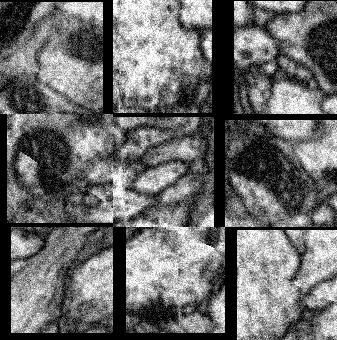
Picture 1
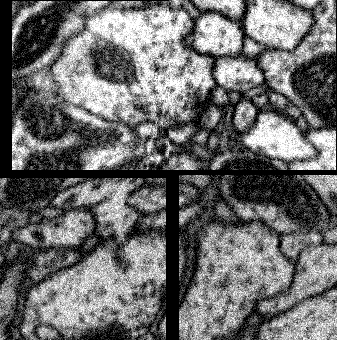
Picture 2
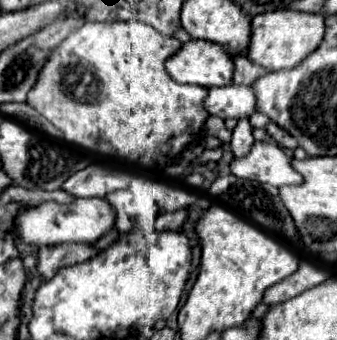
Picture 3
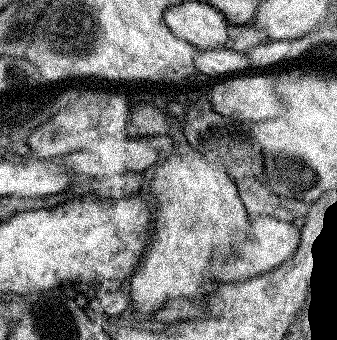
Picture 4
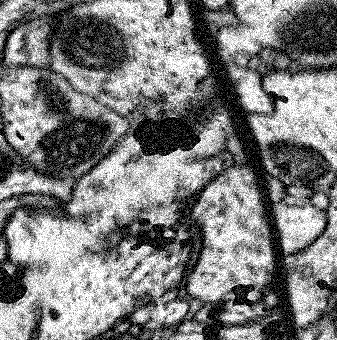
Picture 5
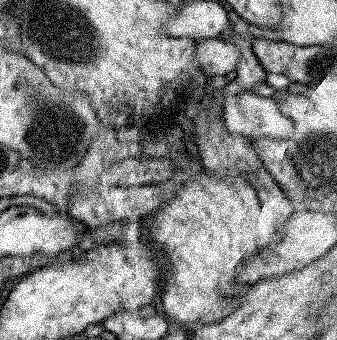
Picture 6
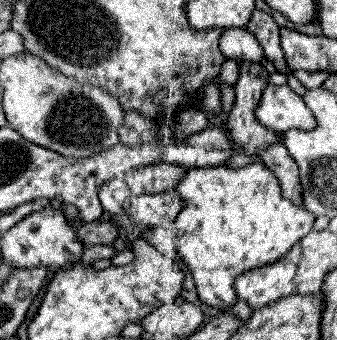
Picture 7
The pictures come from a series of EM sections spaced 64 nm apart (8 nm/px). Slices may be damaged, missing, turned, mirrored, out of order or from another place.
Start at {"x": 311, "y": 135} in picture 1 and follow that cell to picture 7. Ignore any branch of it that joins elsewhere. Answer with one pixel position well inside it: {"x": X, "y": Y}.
{"x": 281, "y": 110}

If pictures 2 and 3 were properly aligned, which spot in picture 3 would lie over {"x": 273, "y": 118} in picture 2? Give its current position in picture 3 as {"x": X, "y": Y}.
{"x": 272, "y": 151}

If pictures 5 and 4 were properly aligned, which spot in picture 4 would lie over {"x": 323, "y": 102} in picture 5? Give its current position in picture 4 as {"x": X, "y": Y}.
{"x": 327, "y": 105}

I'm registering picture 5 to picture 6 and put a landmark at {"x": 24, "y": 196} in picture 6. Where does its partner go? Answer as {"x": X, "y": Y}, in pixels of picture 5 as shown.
{"x": 35, "y": 195}

